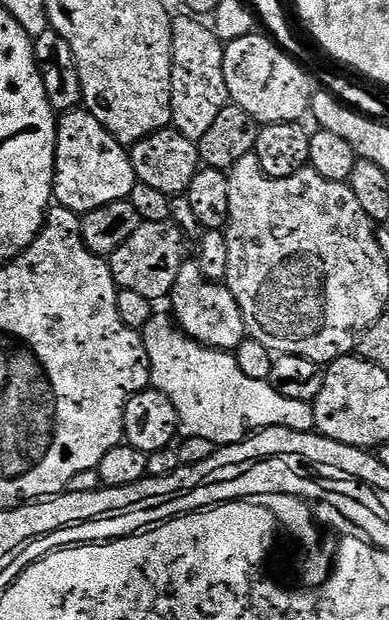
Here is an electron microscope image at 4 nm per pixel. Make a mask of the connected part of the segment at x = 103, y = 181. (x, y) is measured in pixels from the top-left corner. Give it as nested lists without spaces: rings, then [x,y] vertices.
[[[85,109],[62,112],[55,129],[53,199],[67,211],[86,213],[130,196],[137,180],[128,148]]]

